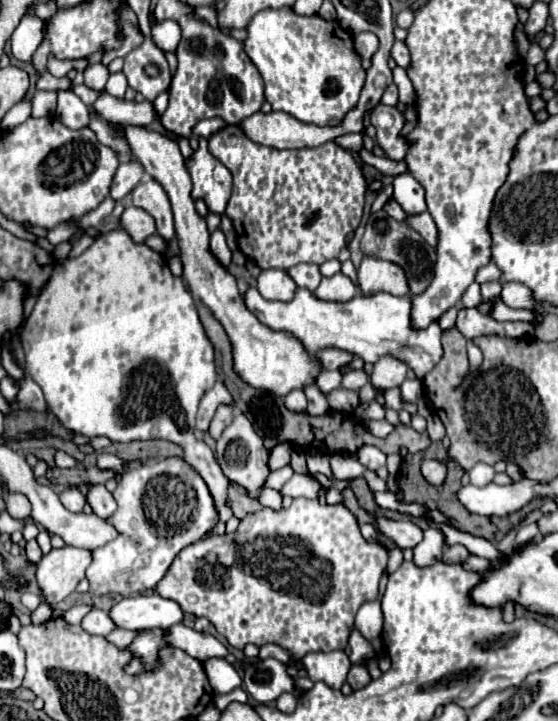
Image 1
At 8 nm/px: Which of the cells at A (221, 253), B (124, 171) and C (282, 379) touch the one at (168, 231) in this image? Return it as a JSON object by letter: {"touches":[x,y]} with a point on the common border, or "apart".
{"A":"apart","B":{"touches":[134,186]},"C":{"touches":[168,199]}}

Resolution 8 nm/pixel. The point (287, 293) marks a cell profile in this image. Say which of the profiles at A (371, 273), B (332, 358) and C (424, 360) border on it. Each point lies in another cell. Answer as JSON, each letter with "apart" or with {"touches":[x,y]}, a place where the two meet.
{"A":"apart","B":"apart","C":{"touches":[274,299]}}

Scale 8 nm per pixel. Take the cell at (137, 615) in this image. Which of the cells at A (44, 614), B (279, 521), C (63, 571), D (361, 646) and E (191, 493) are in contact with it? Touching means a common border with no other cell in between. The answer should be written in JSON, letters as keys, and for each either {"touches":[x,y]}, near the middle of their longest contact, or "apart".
{"A":"apart","B":{"touches":[169,599]},"C":"apart","D":"apart","E":{"touches":[134,593]}}

